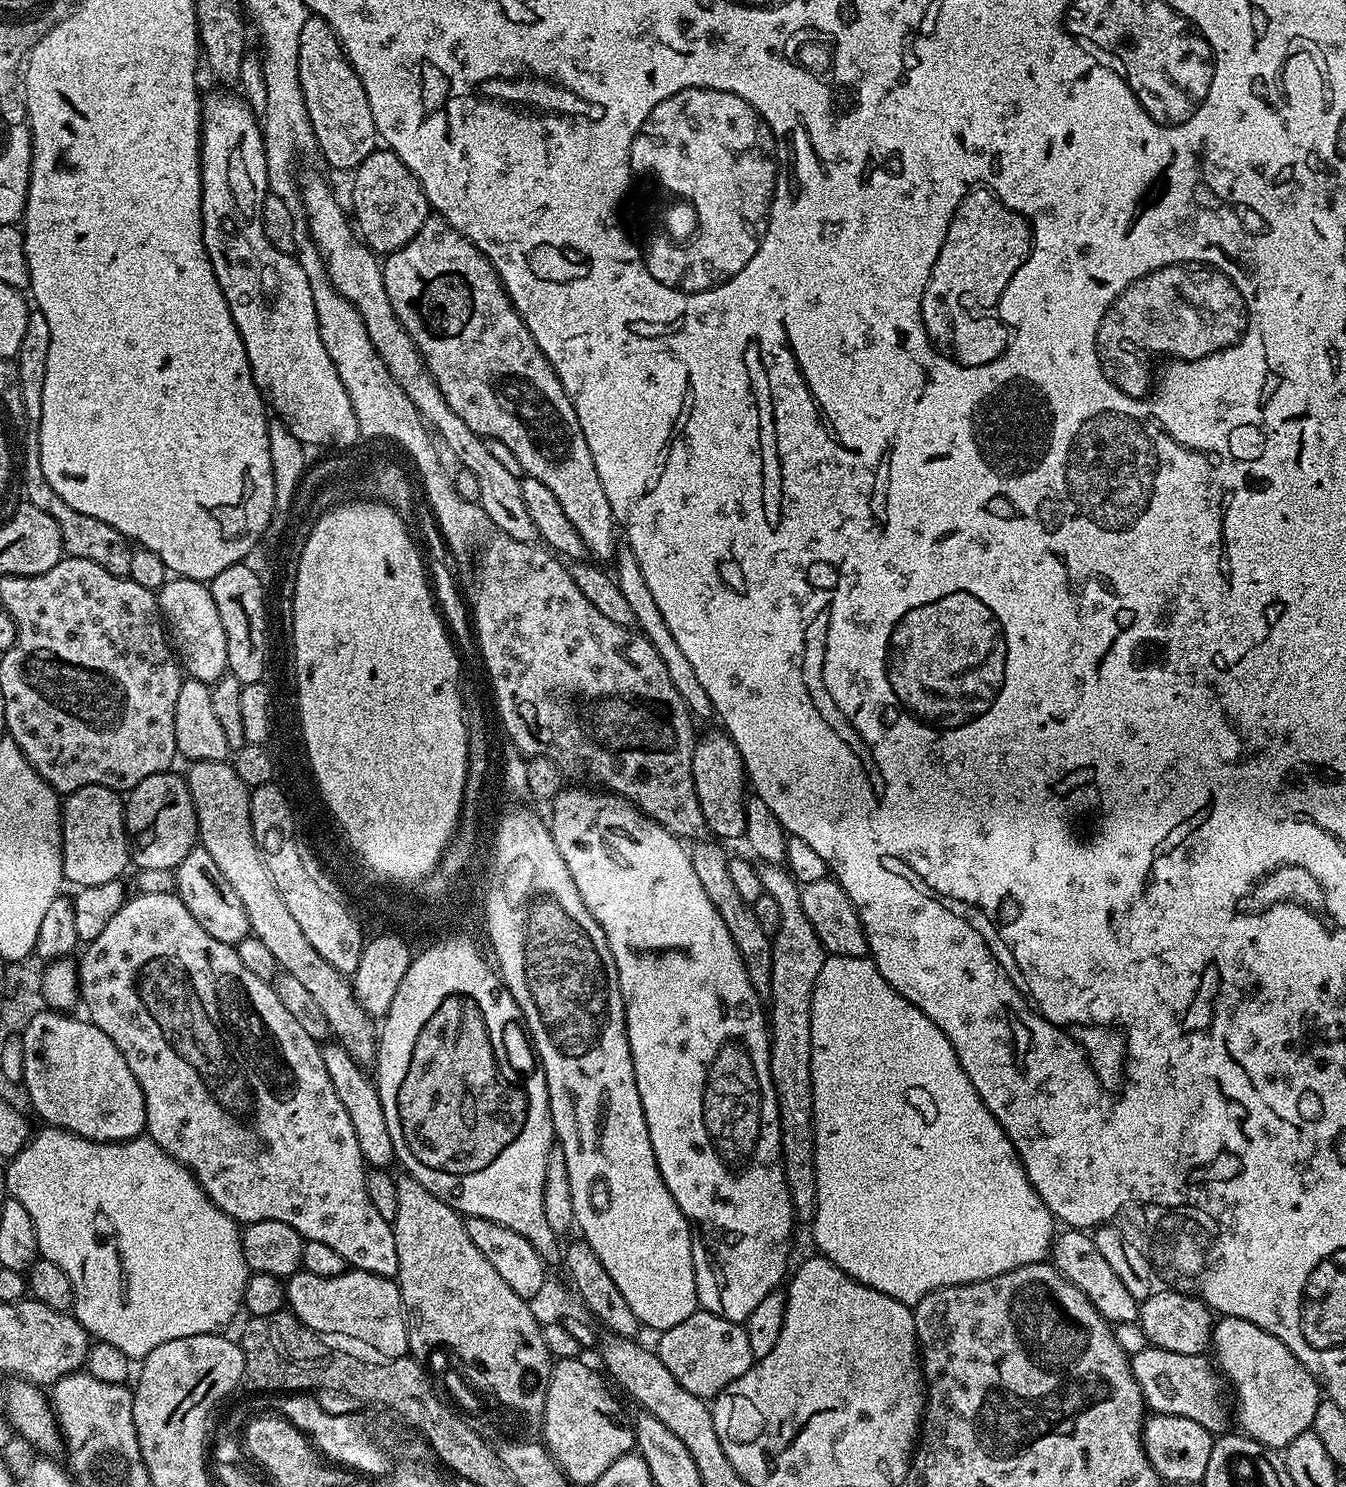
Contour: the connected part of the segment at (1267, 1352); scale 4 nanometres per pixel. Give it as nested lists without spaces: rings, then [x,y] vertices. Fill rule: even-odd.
[[[1220,1316],[1212,1325],[1210,1352],[1234,1393],[1234,1420],[1240,1423],[1243,1435],[1268,1448],[1282,1450],[1298,1434],[1311,1429],[1322,1389],[1306,1366],[1274,1334],[1266,1334],[1254,1322]]]

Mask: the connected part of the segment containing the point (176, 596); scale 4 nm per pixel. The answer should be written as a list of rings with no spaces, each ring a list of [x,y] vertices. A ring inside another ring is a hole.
[[[169,578],[158,590],[158,599],[161,617],[183,671],[191,679],[209,686],[215,684],[228,672],[228,659],[226,630],[222,630],[222,618],[218,618],[211,587],[198,580]]]

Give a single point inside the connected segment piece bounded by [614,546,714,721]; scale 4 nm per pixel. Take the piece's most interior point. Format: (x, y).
(648, 619)

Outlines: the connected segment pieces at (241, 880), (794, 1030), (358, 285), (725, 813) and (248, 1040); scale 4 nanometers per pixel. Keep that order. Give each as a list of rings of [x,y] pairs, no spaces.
[[[197,760],[187,765],[186,779],[190,798],[196,807],[196,830],[199,843],[214,858],[214,866],[222,870],[222,878],[230,882],[230,890],[238,894],[242,906],[246,910],[246,918],[252,927],[251,935],[257,936],[270,950],[270,954],[277,962],[277,965],[287,975],[298,978],[298,982],[307,992],[316,999],[318,1006],[322,1009],[322,1014],[326,1014],[328,1031],[334,1037],[335,1043],[346,1046],[346,1051],[350,1053],[350,1058],[361,1066],[371,1065],[376,1058],[376,1049],[378,1047],[378,1024],[373,1017],[358,1002],[358,998],[352,989],[351,979],[345,973],[339,972],[314,946],[310,946],[306,934],[302,934],[302,929],[298,927],[298,921],[290,915],[290,910],[286,902],[282,902],[282,894],[278,894],[278,886],[274,886],[274,878],[264,861],[264,855],[260,853],[260,847],[256,845],[254,830],[250,822],[250,802],[252,797],[247,784],[238,778],[235,767],[231,763],[223,760]]]
[[[761,863],[760,877],[764,894],[778,902],[778,918],[780,928],[772,936],[772,990],[770,1001],[770,1043],[768,1045],[768,1061],[770,1074],[776,1091],[778,1114],[780,1115],[780,1157],[784,1160],[784,1181],[790,1190],[790,1202],[795,1219],[811,1225],[816,1216],[818,1206],[818,1186],[816,1185],[816,1167],[814,1166],[814,1094],[812,1093],[812,1039],[810,1038],[810,1018],[812,1017],[812,995],[818,982],[818,973],[822,971],[826,953],[818,934],[814,934],[814,926],[810,926],[810,918],[806,918],[806,910],[802,910],[800,897],[801,885],[778,864]]]
[[[301,171],[298,176],[299,203],[304,203],[304,212],[308,215],[308,232],[317,248],[320,257],[328,271],[328,280],[342,298],[346,298],[356,309],[366,326],[366,334],[370,334],[370,342],[374,342],[374,350],[386,362],[386,370],[398,382],[398,386],[414,402],[418,414],[424,423],[444,444],[460,459],[460,468],[470,470],[479,483],[481,498],[479,504],[486,510],[489,525],[497,533],[514,538],[518,542],[533,543],[537,539],[536,527],[526,511],[526,504],[520,489],[521,477],[510,474],[499,462],[490,455],[490,450],[484,437],[474,434],[454,410],[442,398],[442,390],[438,390],[438,382],[434,382],[434,374],[426,366],[422,354],[416,349],[416,343],[410,334],[400,325],[400,320],[394,314],[394,306],[390,306],[390,298],[384,285],[384,269],[377,253],[373,252],[350,223],[349,213],[336,201],[330,185],[326,184],[314,172]]]
[[[717,730],[709,736],[701,735],[697,739],[692,759],[692,777],[694,790],[698,794],[698,806],[702,806],[705,829],[709,833],[713,832],[711,833],[713,837],[721,836],[716,837],[721,841],[736,839],[739,841],[744,835],[746,773],[740,752],[723,731]]]
[[[153,890],[140,892],[136,897],[125,899],[122,910],[110,918],[110,923],[102,929],[98,938],[87,941],[84,957],[78,960],[79,999],[86,1011],[87,1019],[118,1046],[122,1058],[126,1058],[126,1066],[138,1078],[138,1086],[142,1086],[144,1095],[144,1122],[147,1135],[166,1154],[190,1169],[193,1176],[202,1186],[202,1190],[227,1215],[245,1225],[263,1220],[286,1222],[286,1226],[294,1226],[298,1234],[305,1240],[326,1242],[353,1269],[378,1274],[389,1278],[395,1277],[398,1270],[398,1250],[394,1246],[394,1234],[391,1223],[382,1218],[367,1193],[366,1165],[362,1158],[362,1150],[358,1150],[358,1138],[354,1134],[354,1126],[350,1123],[350,1114],[342,1107],[338,1094],[334,1094],[334,1085],[330,1082],[330,1074],[326,1074],[326,1065],[322,1063],[321,1045],[298,1022],[294,1022],[294,1014],[286,1010],[282,998],[278,998],[275,987],[269,981],[258,978],[242,966],[242,958],[238,958],[235,947],[226,942],[218,942],[218,938],[210,938],[198,922],[194,922],[194,914],[186,910],[175,892]]]

